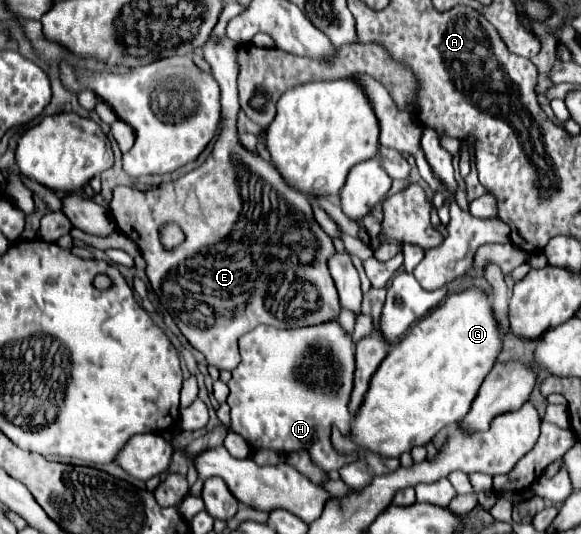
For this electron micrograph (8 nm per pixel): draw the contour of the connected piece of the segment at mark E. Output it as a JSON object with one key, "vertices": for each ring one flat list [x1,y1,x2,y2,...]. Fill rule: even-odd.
{"vertices":[[211,37,203,45,203,55,213,69,215,81,221,87,221,107,225,117,225,127,219,135,219,141,215,143,213,153,195,171,179,177,177,181,163,183,157,189,139,191,133,187,117,187,113,191,109,211,119,231,123,231,127,237,129,229,135,231,135,241,141,249,143,259,147,261,147,277,151,281,151,287,159,295,163,307,171,313,183,337,191,343,191,347,205,355,209,365,233,371,235,365,241,361,241,357,237,357,237,339,243,333,255,329,261,323,279,329,325,323,339,317,341,305,335,283,327,269,327,259,335,253,335,247,331,237,323,233,323,229,313,219,309,201,303,193,297,193,297,189,285,185,285,179,269,163,265,163,257,155,247,153,239,145,235,129,239,113,237,43,229,37],[167,221,175,221,185,233,185,243,173,251,163,249,163,245,159,243,159,227]]}

